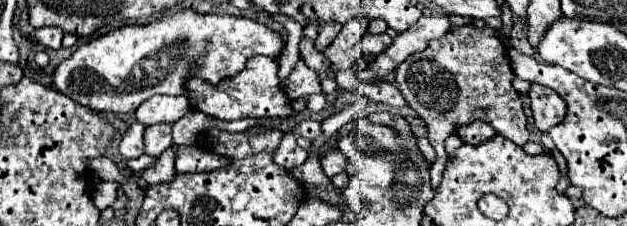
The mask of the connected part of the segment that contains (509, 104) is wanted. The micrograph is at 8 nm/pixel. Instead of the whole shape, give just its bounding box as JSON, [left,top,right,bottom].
[396,25,530,189]

